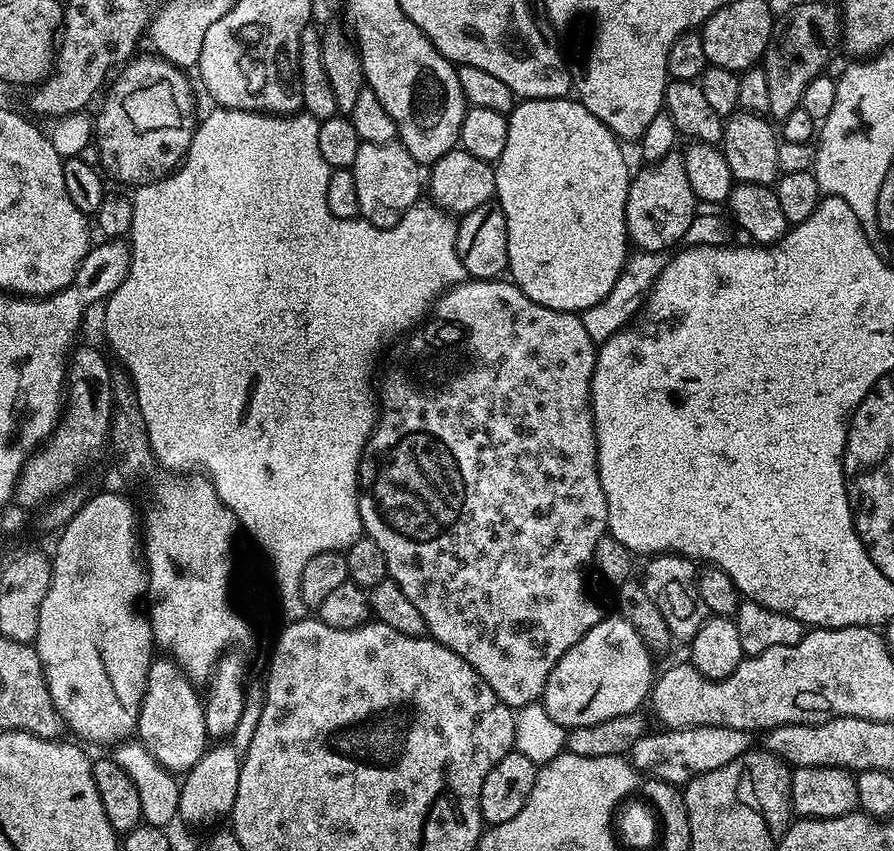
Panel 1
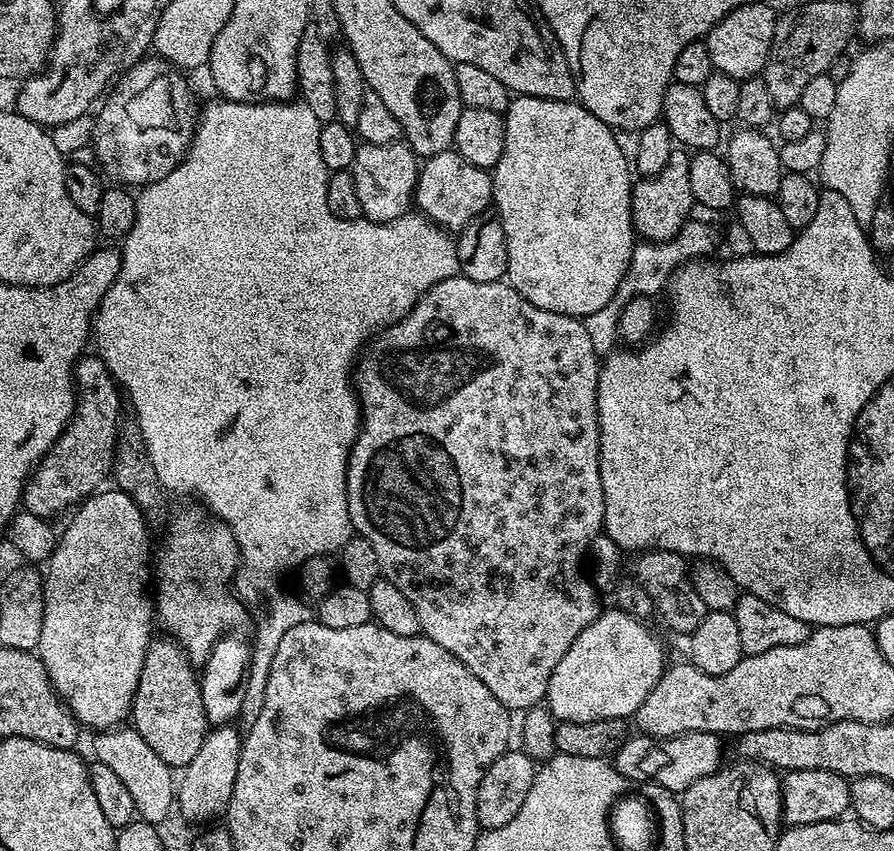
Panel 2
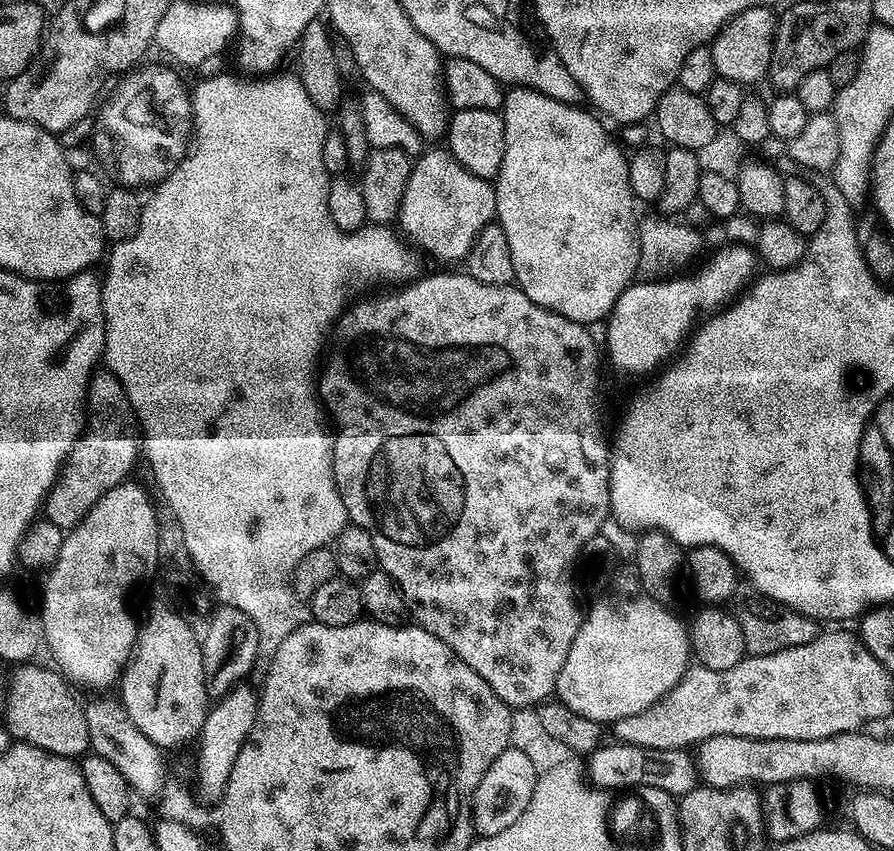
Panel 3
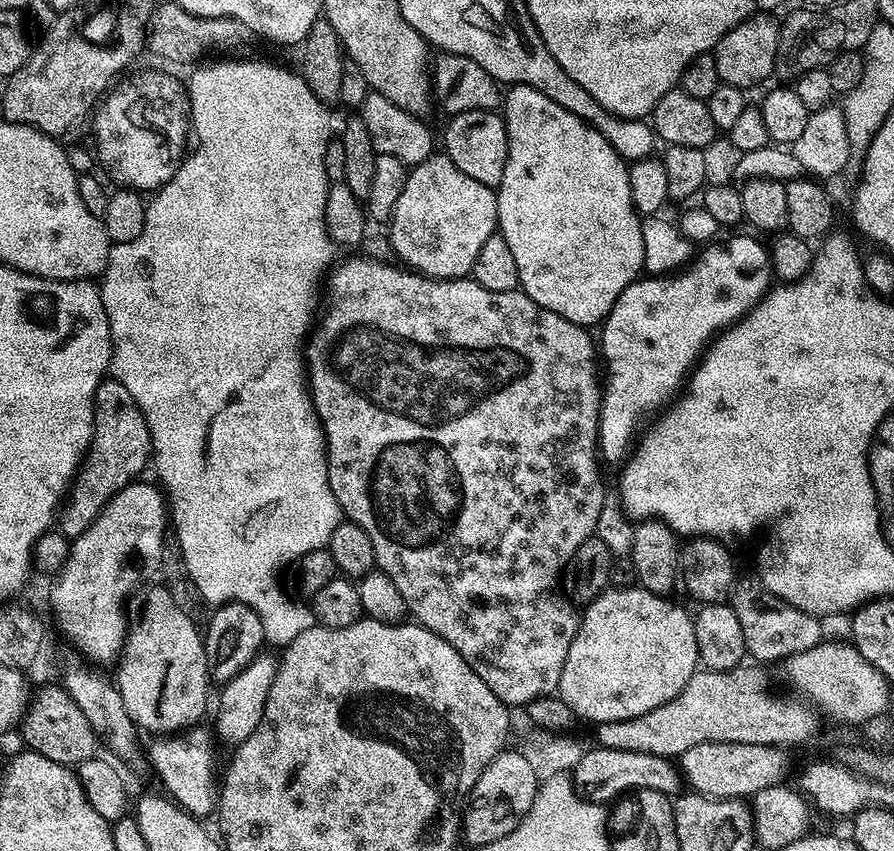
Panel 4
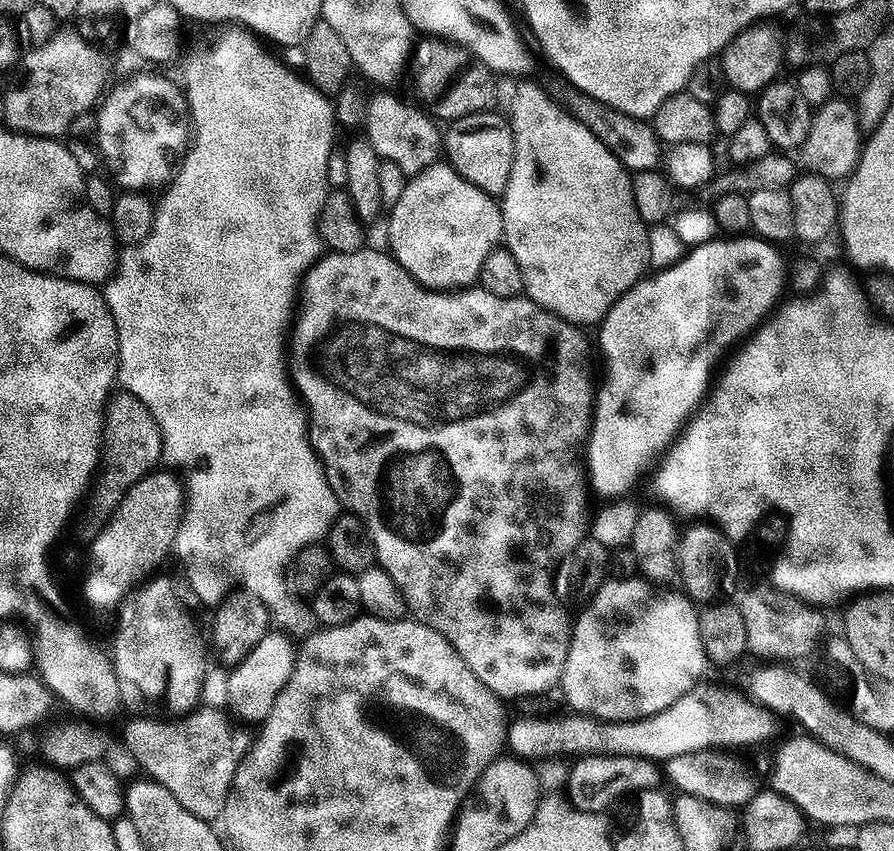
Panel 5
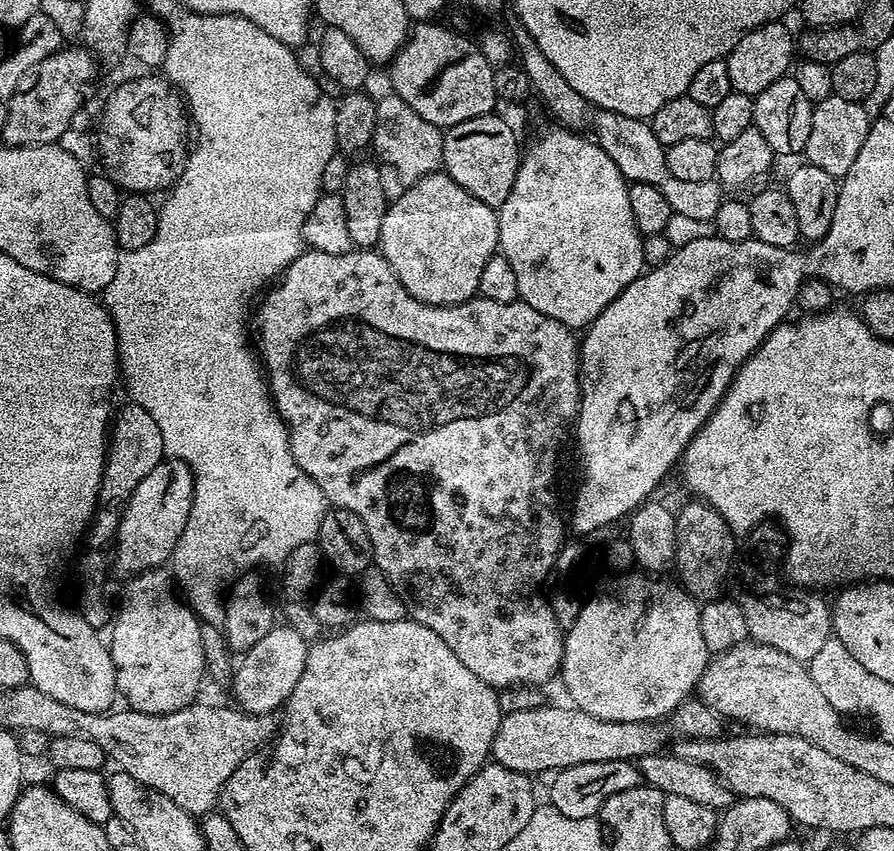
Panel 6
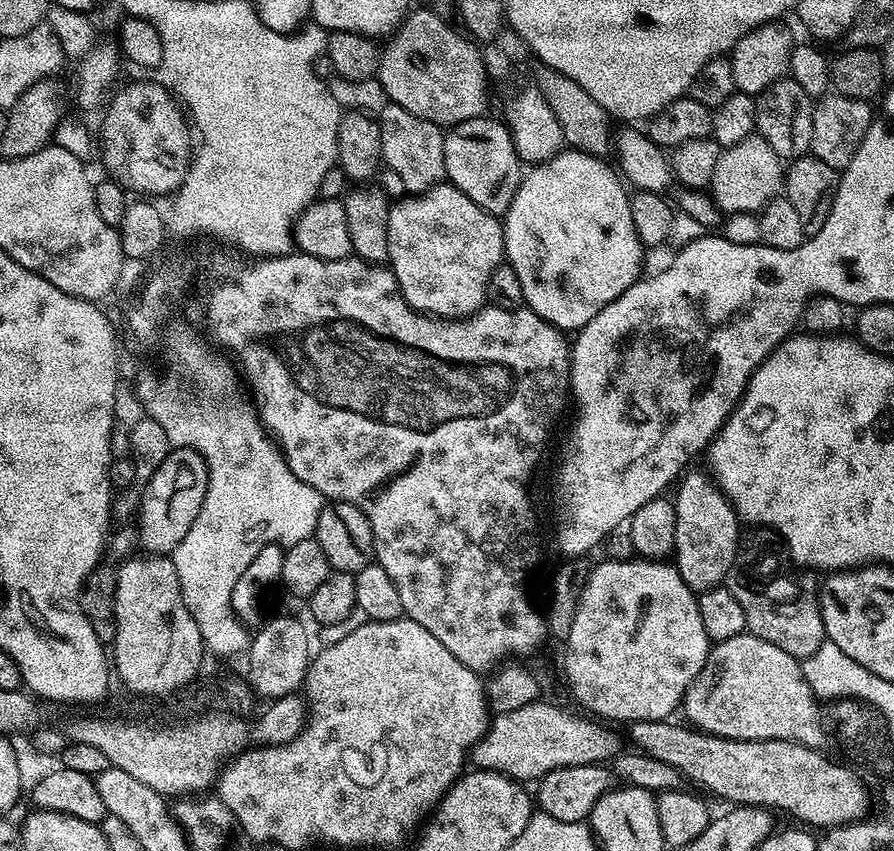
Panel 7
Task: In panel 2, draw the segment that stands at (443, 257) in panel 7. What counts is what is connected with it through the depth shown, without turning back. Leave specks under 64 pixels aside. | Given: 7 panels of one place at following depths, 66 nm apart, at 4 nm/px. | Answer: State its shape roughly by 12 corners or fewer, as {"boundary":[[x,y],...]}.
{"boundary":[[455,150],[423,161],[414,204],[465,228],[492,203],[492,172]]}

